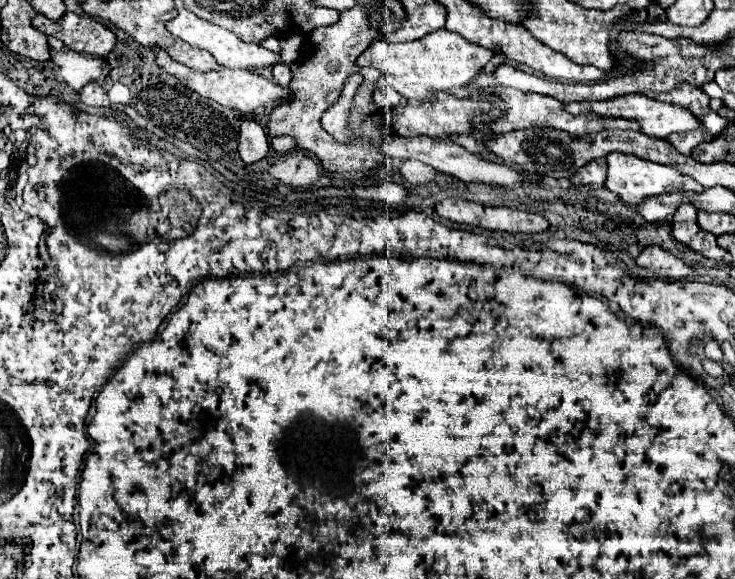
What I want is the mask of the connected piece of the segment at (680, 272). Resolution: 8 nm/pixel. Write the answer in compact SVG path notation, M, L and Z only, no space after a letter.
M646 246L640 252L640 256L636 258L636 264L652 270L656 276L672 278L672 280L680 280L680 278L686 278L692 274L692 268L684 260L672 256L670 252L662 250L660 246Z

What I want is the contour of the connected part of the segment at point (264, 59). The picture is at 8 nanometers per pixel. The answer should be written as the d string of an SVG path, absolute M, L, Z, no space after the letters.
M178 4L178 16L166 24L168 32L172 32L174 36L186 40L188 44L194 44L198 48L204 48L208 52L212 52L212 56L216 58L216 62L220 66L226 66L226 68L238 70L238 69L248 69L255 70L261 67L274 66L281 62L281 57L272 51L264 48L260 44L256 43L246 43L242 42L238 36L232 34L212 22L206 22L202 18L198 18L196 14L188 12L184 6Z

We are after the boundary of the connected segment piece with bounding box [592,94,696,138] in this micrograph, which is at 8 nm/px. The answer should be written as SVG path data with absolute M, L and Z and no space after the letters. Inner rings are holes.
M624 94L604 102L592 102L592 110L604 116L622 116L636 120L640 132L666 138L672 132L690 132L696 128L696 116L676 104L652 100L644 94Z

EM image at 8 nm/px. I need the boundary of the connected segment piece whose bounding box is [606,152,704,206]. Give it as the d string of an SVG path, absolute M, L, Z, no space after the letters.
M610 154L608 156L608 178L606 178L606 188L614 194L618 194L626 204L630 206L640 206L646 198L650 196L658 196L658 194L668 194L668 192L684 192L684 190L692 190L692 192L702 192L704 186L698 184L694 178L680 174L676 168L672 166L664 166L664 164L656 164L650 160L642 160L636 156L628 156L628 154Z

